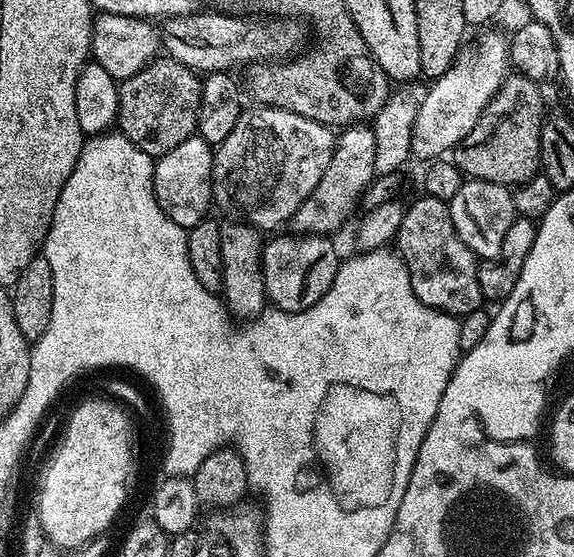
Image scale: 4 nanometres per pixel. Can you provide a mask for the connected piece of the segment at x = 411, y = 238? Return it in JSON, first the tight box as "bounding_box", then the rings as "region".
{"bounding_box":[394,196,485,316],"region":[[[420,196],[413,206],[409,205],[395,236],[394,250],[406,264],[414,296],[418,296],[422,304],[453,316],[481,309],[485,299],[478,284],[478,259],[466,244],[462,244],[447,202]]]}

